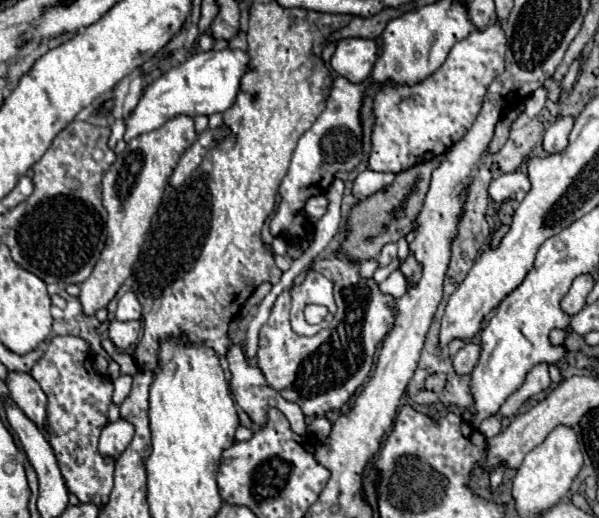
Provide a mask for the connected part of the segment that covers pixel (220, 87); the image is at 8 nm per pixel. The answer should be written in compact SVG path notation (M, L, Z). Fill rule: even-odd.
M226 48L220 52L214 50L198 52L190 56L186 62L170 68L144 88L138 106L126 118L124 141L128 143L140 134L152 132L178 114L210 116L214 112L224 112L226 108L232 106L240 90L240 76L244 74L246 68L248 68L248 54L236 48Z

